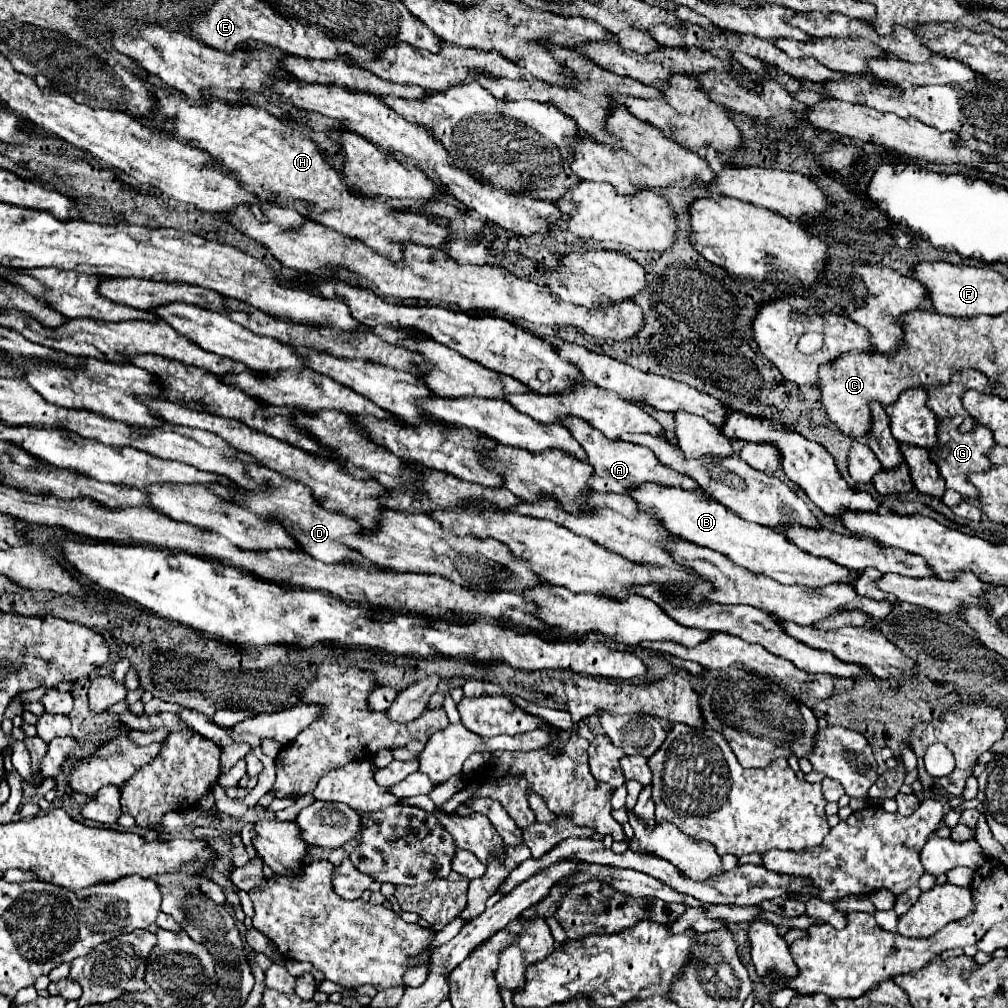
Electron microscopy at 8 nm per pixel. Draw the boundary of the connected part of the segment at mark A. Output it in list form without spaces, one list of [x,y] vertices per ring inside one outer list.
[[[566,418],[564,426],[572,432],[572,436],[580,442],[580,446],[586,450],[588,454],[588,462],[594,466],[594,476],[590,478],[590,486],[594,490],[602,490],[602,492],[612,492],[612,494],[628,494],[630,490],[634,490],[638,484],[646,484],[646,482],[654,482],[658,486],[670,486],[670,488],[684,488],[684,490],[694,490],[704,494],[704,498],[710,498],[710,494],[706,494],[692,478],[686,478],[674,470],[670,470],[668,466],[660,464],[656,460],[656,456],[646,450],[646,446],[638,446],[632,442],[616,442],[606,438],[600,430],[592,428],[590,424],[586,424],[582,418]]]

